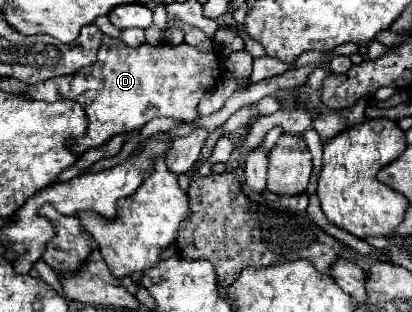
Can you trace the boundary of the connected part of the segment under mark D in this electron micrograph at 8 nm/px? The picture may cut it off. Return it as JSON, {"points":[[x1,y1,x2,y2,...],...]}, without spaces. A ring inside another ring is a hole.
{"points":[[105,36,93,66,79,70,79,74,37,82,27,88,27,94,47,102,67,98,83,106,89,118,89,128,79,142,71,142,71,150,83,154,89,148,99,148,115,134,139,130,157,116,193,122,197,118,199,100,213,90,219,76,221,65,215,52,203,52,185,42,179,46,169,46,165,42,151,46,145,42,139,48,131,48,117,38]]}

